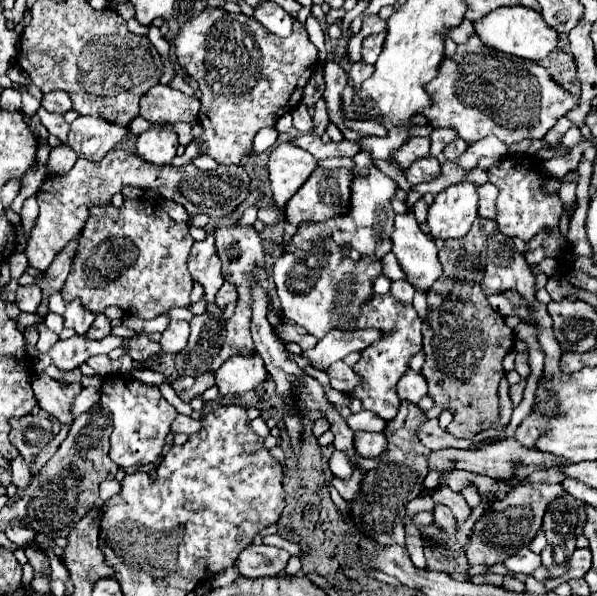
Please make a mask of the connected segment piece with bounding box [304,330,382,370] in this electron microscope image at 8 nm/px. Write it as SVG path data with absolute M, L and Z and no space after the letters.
M332 330L314 348L306 350L304 358L308 358L308 362L314 368L326 370L330 364L342 360L350 352L362 352L380 338L382 338L380 330L350 330L350 332Z

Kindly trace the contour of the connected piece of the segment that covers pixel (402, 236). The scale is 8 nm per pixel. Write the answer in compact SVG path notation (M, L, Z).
M412 212L396 216L396 230L392 234L392 252L396 254L402 270L406 272L406 280L420 294L426 294L432 288L432 284L442 276L442 264L438 260L438 250L434 242L418 228Z

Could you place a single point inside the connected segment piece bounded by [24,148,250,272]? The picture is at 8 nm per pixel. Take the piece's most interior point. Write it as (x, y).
(65, 201)

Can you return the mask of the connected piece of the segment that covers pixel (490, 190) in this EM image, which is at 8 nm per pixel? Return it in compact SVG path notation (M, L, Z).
M486 182L480 186L480 216L496 218L496 198L498 190L494 184Z

